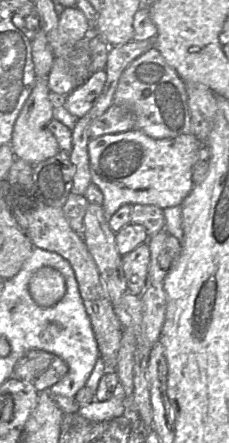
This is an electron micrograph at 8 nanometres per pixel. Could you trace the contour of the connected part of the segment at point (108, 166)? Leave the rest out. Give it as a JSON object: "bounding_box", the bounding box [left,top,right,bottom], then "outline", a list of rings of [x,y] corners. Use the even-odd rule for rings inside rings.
{"bounding_box":[90,129,201,219],"outline":[[[139,129],[90,138],[91,180],[103,193],[106,218],[110,219],[124,204],[155,205],[162,209],[181,205],[194,187],[192,168],[201,146],[193,133],[156,139]]]}

